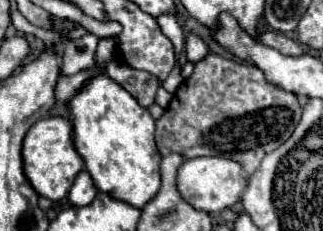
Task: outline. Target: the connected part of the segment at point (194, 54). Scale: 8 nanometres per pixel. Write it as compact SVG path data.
M187 35L187 43L185 43L185 53L187 53L187 61L197 63L203 61L209 55L209 47L207 43L197 37L197 35Z

